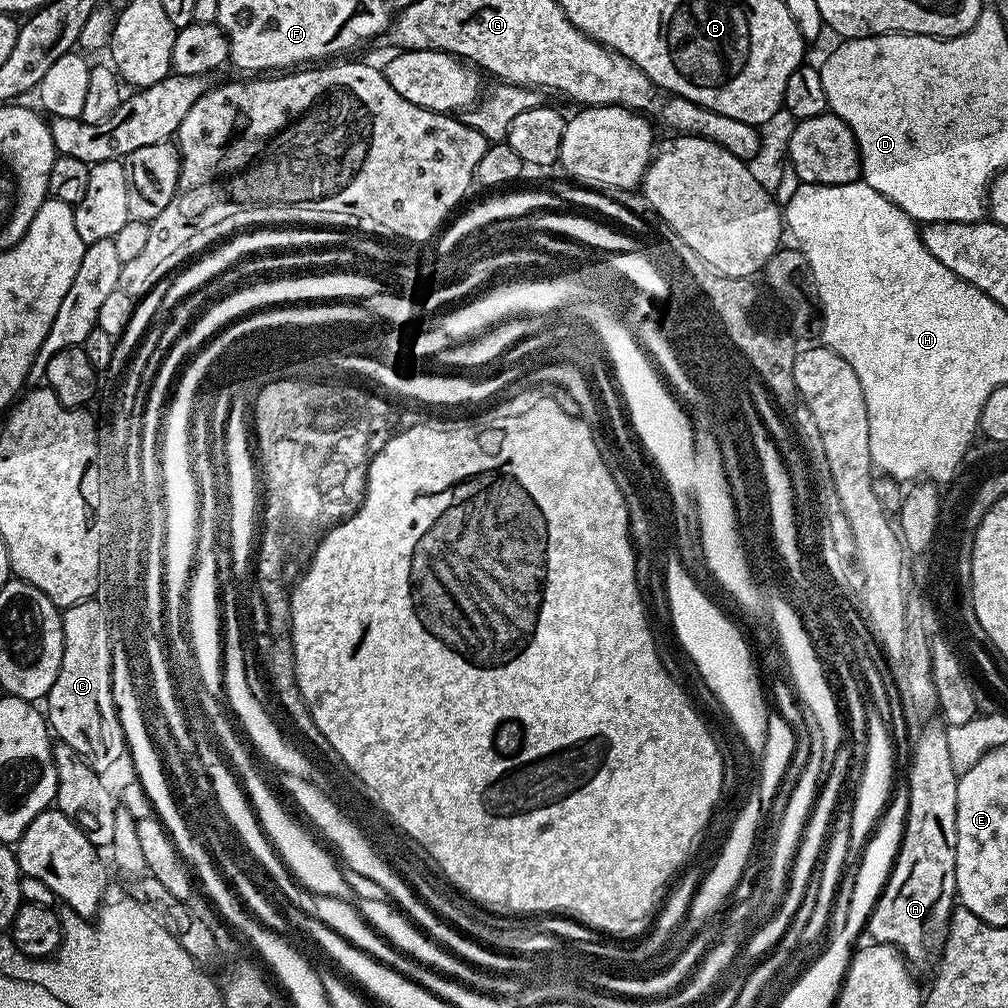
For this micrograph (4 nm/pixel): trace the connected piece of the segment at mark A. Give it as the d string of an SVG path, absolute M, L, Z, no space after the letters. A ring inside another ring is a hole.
M925 726L919 729L916 749L912 752L912 769L908 772L906 787L909 792L907 824L896 862L884 884L884 891L876 899L876 909L868 917L866 932L875 943L897 948L909 965L933 963L938 949L944 943L944 933L956 899L956 782L958 773L950 762L946 742L948 728Z

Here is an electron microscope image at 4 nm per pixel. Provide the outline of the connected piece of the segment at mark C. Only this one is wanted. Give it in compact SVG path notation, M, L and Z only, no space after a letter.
M93 598L84 600L63 609L64 621L64 653L62 654L62 666L58 670L58 678L54 678L54 686L50 686L46 697L46 719L49 729L54 733L59 743L78 750L78 754L89 764L91 768L105 770L111 764L120 760L120 755L125 755L126 741L124 739L124 727L120 725L120 714L116 707L116 700L111 690L111 658L110 643L104 628L105 615L101 606Z

